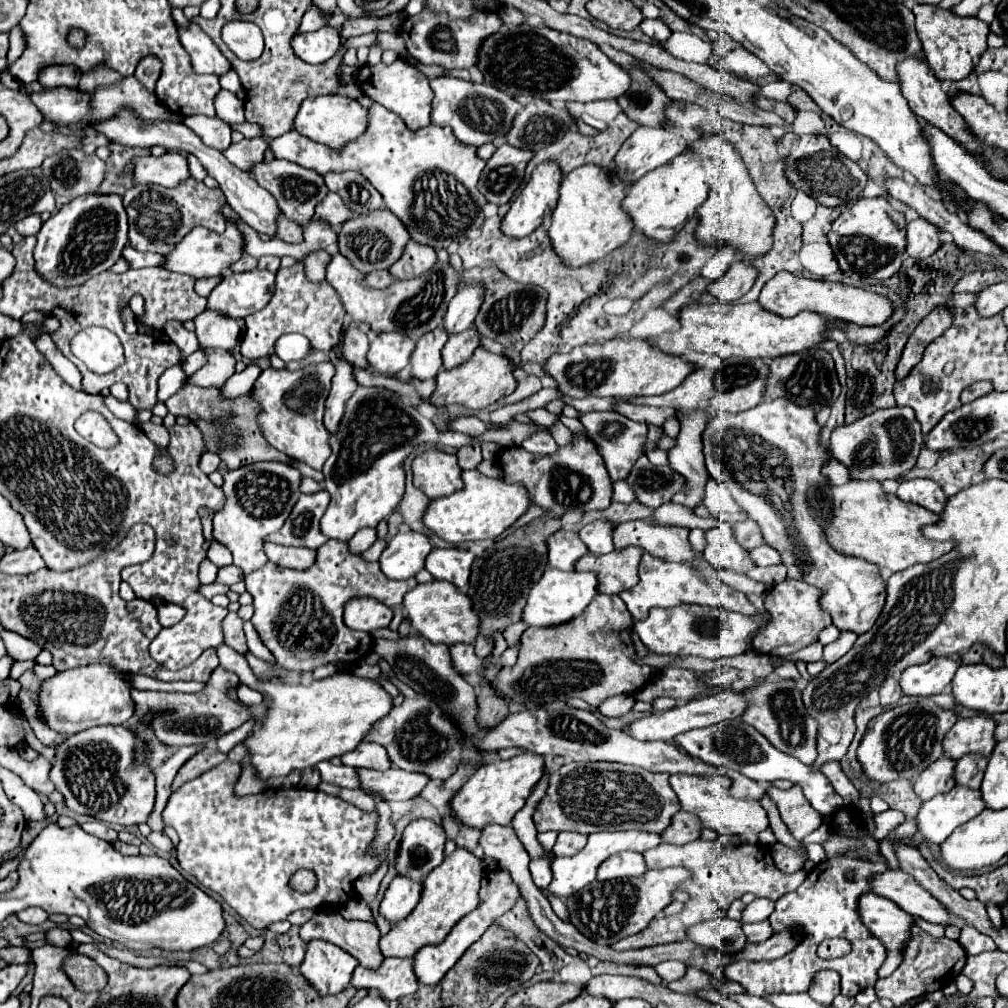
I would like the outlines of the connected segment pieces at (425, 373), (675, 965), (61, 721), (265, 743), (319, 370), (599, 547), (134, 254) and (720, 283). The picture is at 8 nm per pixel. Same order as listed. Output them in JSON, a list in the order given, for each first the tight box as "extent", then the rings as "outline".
[{"extent":[410,327,448,381],"outline":[[[438,327],[438,331],[430,331],[430,335],[424,335],[416,343],[416,349],[410,359],[412,379],[426,381],[426,379],[434,379],[438,375],[438,371],[442,369],[440,349],[444,347],[446,341],[448,341],[448,335],[442,331],[442,327]]]},{"extent":[656,961,686,983],"outline":[[[664,961],[664,963],[658,963],[658,965],[656,965],[656,971],[658,971],[658,975],[662,977],[664,983],[670,983],[670,981],[674,981],[674,979],[684,977],[686,965],[680,963],[680,961]]]},{"extent":[38,663,134,735],"outline":[[[98,663],[60,671],[54,677],[42,681],[38,691],[38,705],[42,723],[58,735],[72,735],[98,725],[124,725],[134,713],[130,683],[126,683],[124,675],[114,671],[114,667]]]},{"extent":[218,645,392,781],"outline":[[[228,645],[220,647],[218,657],[220,657],[220,665],[224,669],[234,671],[244,685],[260,691],[264,695],[264,699],[266,699],[266,703],[264,703],[266,715],[262,717],[260,727],[256,725],[252,735],[248,735],[244,739],[244,743],[242,743],[246,747],[246,751],[248,751],[248,763],[254,769],[254,775],[260,781],[266,781],[270,777],[284,777],[292,769],[316,767],[320,761],[328,761],[332,757],[342,757],[344,753],[354,751],[354,747],[364,739],[364,735],[370,731],[370,727],[378,719],[388,715],[390,709],[392,709],[390,695],[376,681],[360,679],[360,677],[350,675],[350,673],[336,673],[332,677],[314,681],[308,687],[304,687],[304,685],[286,685],[286,683],[260,683],[256,679],[256,675],[252,673],[246,657],[238,655],[232,647],[228,647]]]},{"extent":[252,361,334,469],"outline":[[[330,361],[312,363],[300,371],[268,367],[260,373],[252,387],[252,399],[260,405],[258,427],[264,439],[278,451],[308,463],[312,469],[322,469],[330,457],[330,433],[322,427],[324,401],[330,393],[330,381],[334,377],[334,365]]]},{"extent":[580,521,614,555],"outline":[[[594,521],[580,529],[580,539],[586,543],[588,553],[592,555],[604,555],[610,553],[612,547],[612,529],[614,525],[608,521]]]},{"extent":[122,244,166,269],"outline":[[[130,244],[124,247],[122,257],[130,263],[132,269],[140,269],[140,267],[150,267],[150,265],[164,265],[166,257],[158,255],[158,253],[140,253],[136,249],[132,249]]]},{"extent":[708,261,758,303],"outline":[[[736,261],[726,271],[726,275],[722,275],[720,279],[716,279],[708,285],[708,291],[714,297],[718,297],[718,301],[730,303],[730,301],[736,301],[742,295],[746,295],[752,289],[756,277],[758,277],[758,269],[752,263]]]}]

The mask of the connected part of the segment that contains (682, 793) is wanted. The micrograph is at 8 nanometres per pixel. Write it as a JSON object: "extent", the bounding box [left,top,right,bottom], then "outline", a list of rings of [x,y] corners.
{"extent":[670,775,768,843],"outline":[[[670,775],[670,785],[678,795],[678,801],[684,811],[700,817],[704,827],[714,829],[724,837],[738,837],[740,843],[758,843],[758,835],[768,829],[768,815],[760,803],[746,803],[742,799],[734,799],[728,795],[730,779],[726,777],[710,777],[702,779],[696,775]]]}

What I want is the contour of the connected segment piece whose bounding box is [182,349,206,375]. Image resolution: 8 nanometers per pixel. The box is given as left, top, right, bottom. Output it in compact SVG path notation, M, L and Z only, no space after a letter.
M198 349L198 351L186 361L186 365L182 365L182 369L186 371L186 375L192 375L194 371L198 371L198 369L202 367L202 363L206 363L206 353L204 353L202 349Z

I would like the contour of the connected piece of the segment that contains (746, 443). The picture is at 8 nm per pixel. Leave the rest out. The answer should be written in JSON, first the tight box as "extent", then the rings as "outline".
{"extent":[702,399,886,635],"outline":[[[788,399],[764,401],[742,413],[718,413],[708,421],[708,427],[702,435],[706,469],[716,483],[724,483],[728,487],[736,503],[752,517],[752,521],[760,525],[766,543],[782,555],[782,561],[788,569],[788,577],[804,579],[806,583],[818,587],[822,591],[820,607],[832,617],[832,623],[838,629],[848,629],[856,635],[862,635],[880,617],[880,611],[886,603],[886,583],[880,575],[878,565],[862,559],[848,559],[846,555],[836,555],[836,551],[826,541],[822,525],[808,513],[808,489],[812,485],[826,485],[826,479],[822,477],[820,469],[828,459],[828,453],[820,447],[818,433],[820,425],[814,419],[814,411],[798,407]]]}

